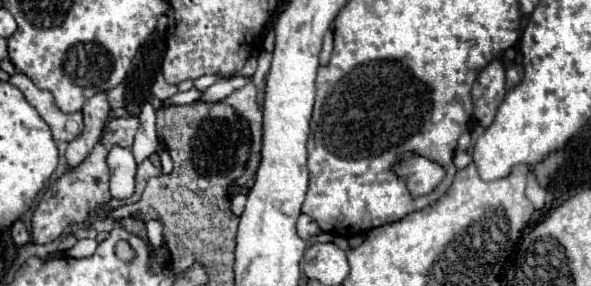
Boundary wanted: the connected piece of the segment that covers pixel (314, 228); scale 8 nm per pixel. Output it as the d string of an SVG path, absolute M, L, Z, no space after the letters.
M299 215L299 219L297 219L297 235L301 239L309 239L315 233L319 233L319 225L309 215Z

